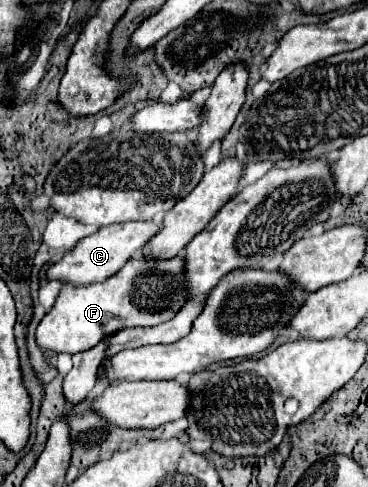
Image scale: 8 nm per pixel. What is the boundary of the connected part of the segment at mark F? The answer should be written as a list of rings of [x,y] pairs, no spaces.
[[[132,257],[118,273],[108,277],[108,281],[84,285],[80,289],[64,285],[56,297],[54,307],[36,327],[36,343],[38,347],[54,353],[80,353],[94,347],[108,333],[136,325],[152,327],[164,323],[172,319],[186,301],[188,291],[184,287],[182,257],[168,261]]]

